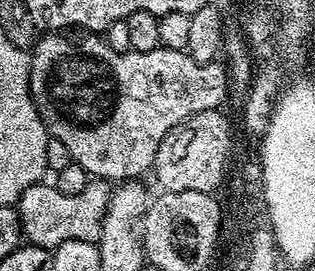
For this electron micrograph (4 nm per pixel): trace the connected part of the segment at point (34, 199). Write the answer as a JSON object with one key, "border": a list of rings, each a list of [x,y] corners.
{"border":[[[102,179],[88,180],[85,191],[77,195],[61,195],[61,191],[57,191],[51,183],[29,186],[17,202],[24,238],[30,244],[49,250],[65,243],[65,239],[98,242],[112,192],[112,186]]]}

